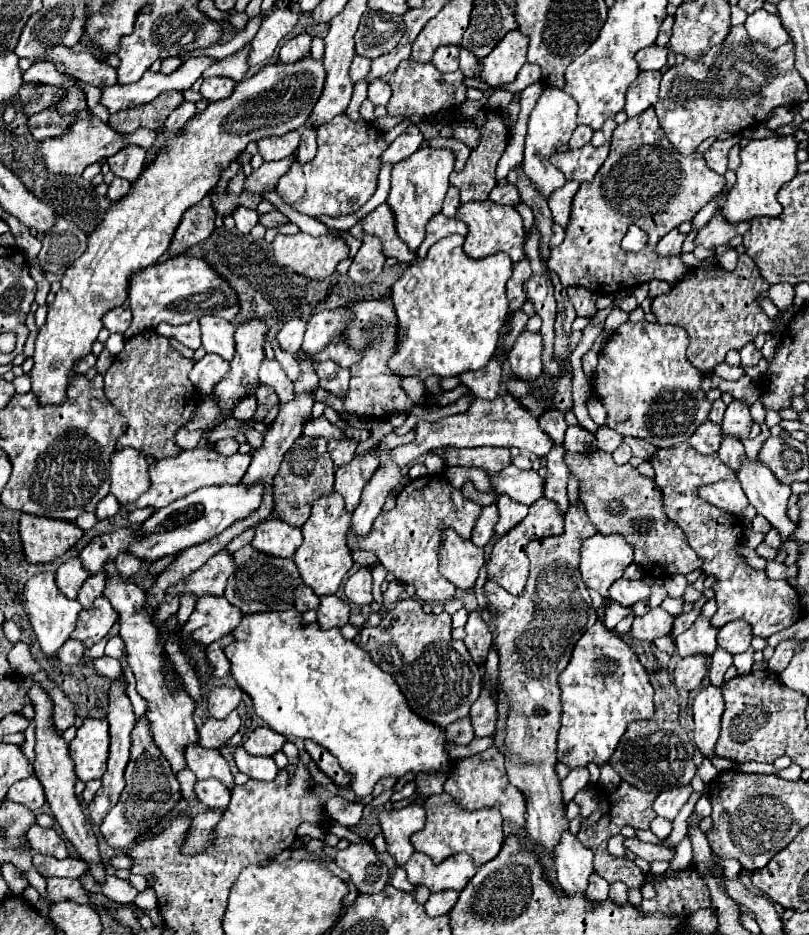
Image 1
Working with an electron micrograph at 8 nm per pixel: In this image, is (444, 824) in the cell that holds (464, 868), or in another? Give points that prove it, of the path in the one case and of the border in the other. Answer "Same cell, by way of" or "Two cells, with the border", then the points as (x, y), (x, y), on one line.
Two cells, with the border (415, 851), (426, 854), (435, 863), (443, 862), (450, 856), (465, 852), (472, 857), (474, 864), (479, 867)

